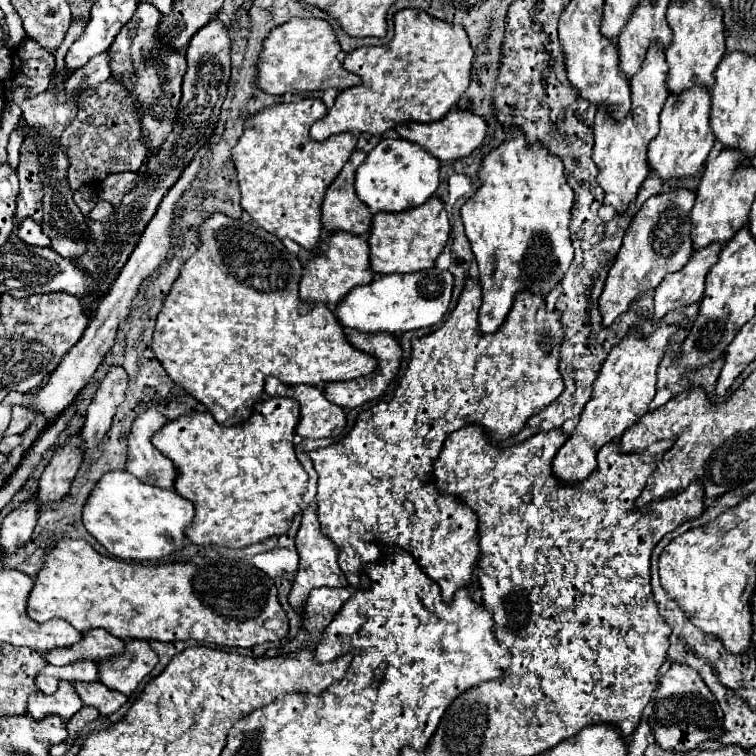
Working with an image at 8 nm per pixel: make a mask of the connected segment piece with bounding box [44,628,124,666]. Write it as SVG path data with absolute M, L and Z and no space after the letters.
M100 628L86 632L78 644L44 654L44 658L54 666L66 666L80 660L92 660L92 662L94 660L102 662L106 658L110 660L122 652L124 652L124 640L118 640L116 636L110 636L110 632Z

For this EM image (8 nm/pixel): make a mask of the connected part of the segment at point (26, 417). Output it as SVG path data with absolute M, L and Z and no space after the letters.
M14 406L12 408L12 422L10 422L6 434L20 434L20 432L24 432L34 422L36 416L38 416L38 412L34 412L28 406Z

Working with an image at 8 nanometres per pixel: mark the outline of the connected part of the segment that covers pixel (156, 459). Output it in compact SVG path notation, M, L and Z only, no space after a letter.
M146 410L146 412L140 412L140 416L136 416L132 424L132 432L128 436L126 470L144 484L170 490L174 488L176 468L152 444L152 436L166 424L168 420L156 410Z

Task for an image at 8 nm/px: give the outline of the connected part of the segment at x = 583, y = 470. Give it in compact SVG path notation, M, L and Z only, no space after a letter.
M660 326L652 336L642 336L638 330L632 330L620 344L610 350L594 382L592 398L582 410L574 434L564 442L552 462L554 476L560 482L576 484L584 480L596 468L596 452L604 444L620 440L630 426L648 414L648 404L656 394L656 368L664 356L668 338L674 332L676 326Z

